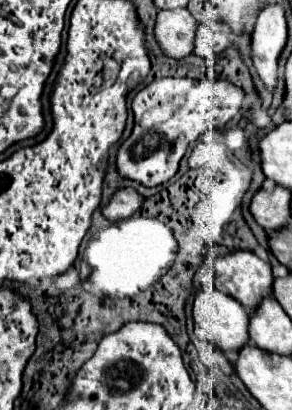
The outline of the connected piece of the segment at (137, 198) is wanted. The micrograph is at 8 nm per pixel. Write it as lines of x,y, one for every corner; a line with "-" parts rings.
122,188
102,208
102,214
106,220
130,218
140,208
140,204
142,204
142,196
134,188

